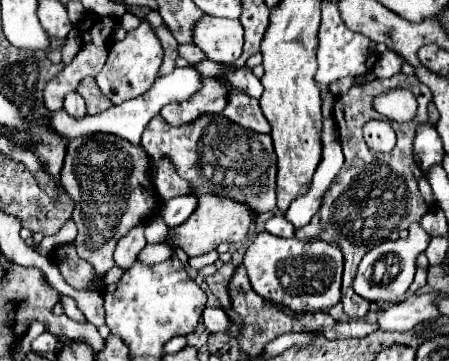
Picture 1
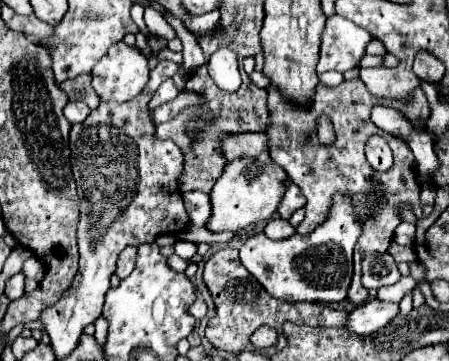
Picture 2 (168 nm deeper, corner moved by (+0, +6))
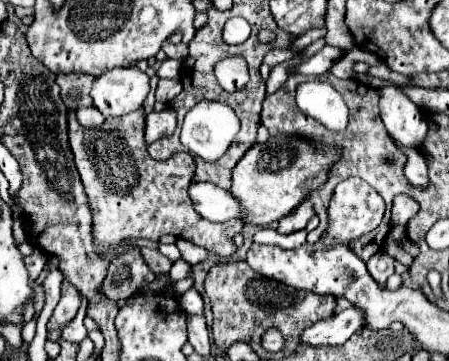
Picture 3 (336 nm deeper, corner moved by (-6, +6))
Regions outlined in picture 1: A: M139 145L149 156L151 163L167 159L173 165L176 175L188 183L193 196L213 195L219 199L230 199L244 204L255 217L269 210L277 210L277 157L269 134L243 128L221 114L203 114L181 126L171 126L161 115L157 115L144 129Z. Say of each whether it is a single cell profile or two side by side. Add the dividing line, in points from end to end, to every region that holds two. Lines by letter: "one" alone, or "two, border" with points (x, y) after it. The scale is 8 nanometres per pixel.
A: one

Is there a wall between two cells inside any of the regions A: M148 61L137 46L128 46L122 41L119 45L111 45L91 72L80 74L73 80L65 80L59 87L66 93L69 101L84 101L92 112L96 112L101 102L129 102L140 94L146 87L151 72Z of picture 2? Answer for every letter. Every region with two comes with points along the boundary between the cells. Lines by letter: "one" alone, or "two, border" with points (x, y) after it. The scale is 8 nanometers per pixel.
A: two, border (90, 73), (91, 88), (101, 101)

